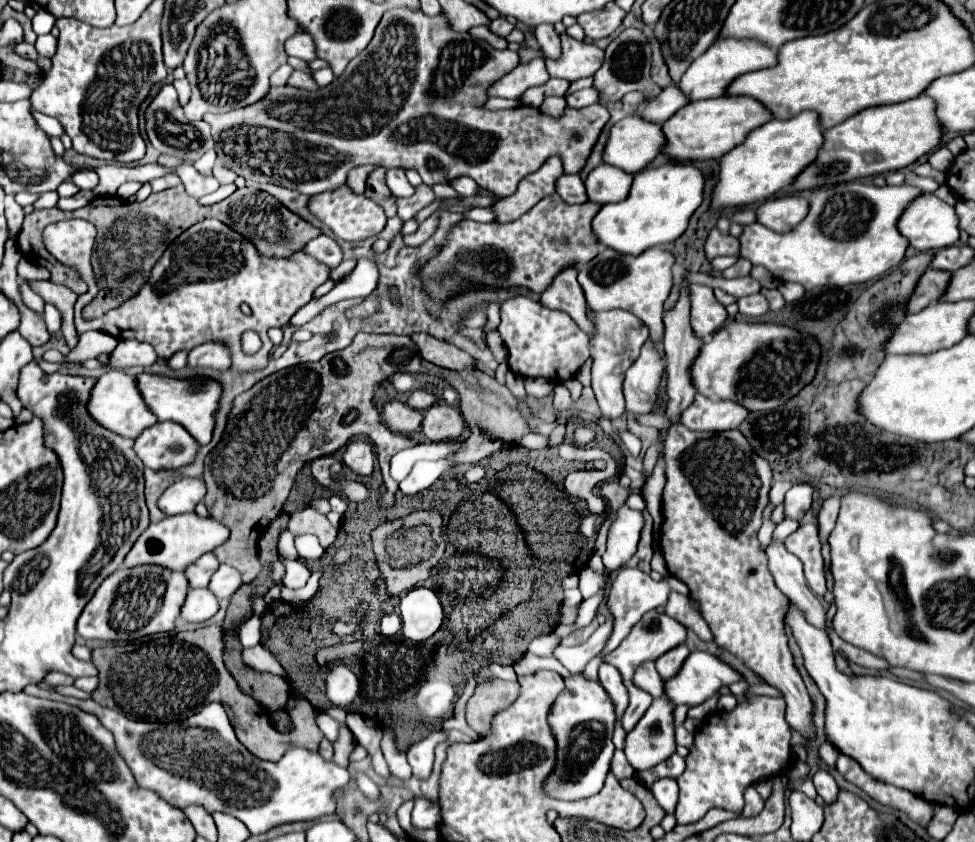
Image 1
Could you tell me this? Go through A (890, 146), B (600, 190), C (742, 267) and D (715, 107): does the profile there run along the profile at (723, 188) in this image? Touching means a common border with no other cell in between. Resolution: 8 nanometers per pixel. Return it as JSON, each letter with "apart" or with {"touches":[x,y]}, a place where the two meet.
{"A":{"touches":[814,160]},"B":"apart","C":"apart","D":{"touches":[745,138]}}

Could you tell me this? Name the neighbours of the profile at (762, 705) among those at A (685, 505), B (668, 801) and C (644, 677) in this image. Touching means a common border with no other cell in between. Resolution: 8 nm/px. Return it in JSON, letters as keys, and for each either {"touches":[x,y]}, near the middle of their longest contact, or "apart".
{"A":{"touches":[785,711]},"B":{"touches":[677,795]},"C":"apart"}

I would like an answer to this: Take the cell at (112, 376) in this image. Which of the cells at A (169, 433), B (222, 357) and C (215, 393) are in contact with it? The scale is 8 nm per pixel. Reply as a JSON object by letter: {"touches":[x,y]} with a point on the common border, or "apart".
{"A":{"touches":[144,429]},"B":"apart","C":{"touches":[144,398]}}

